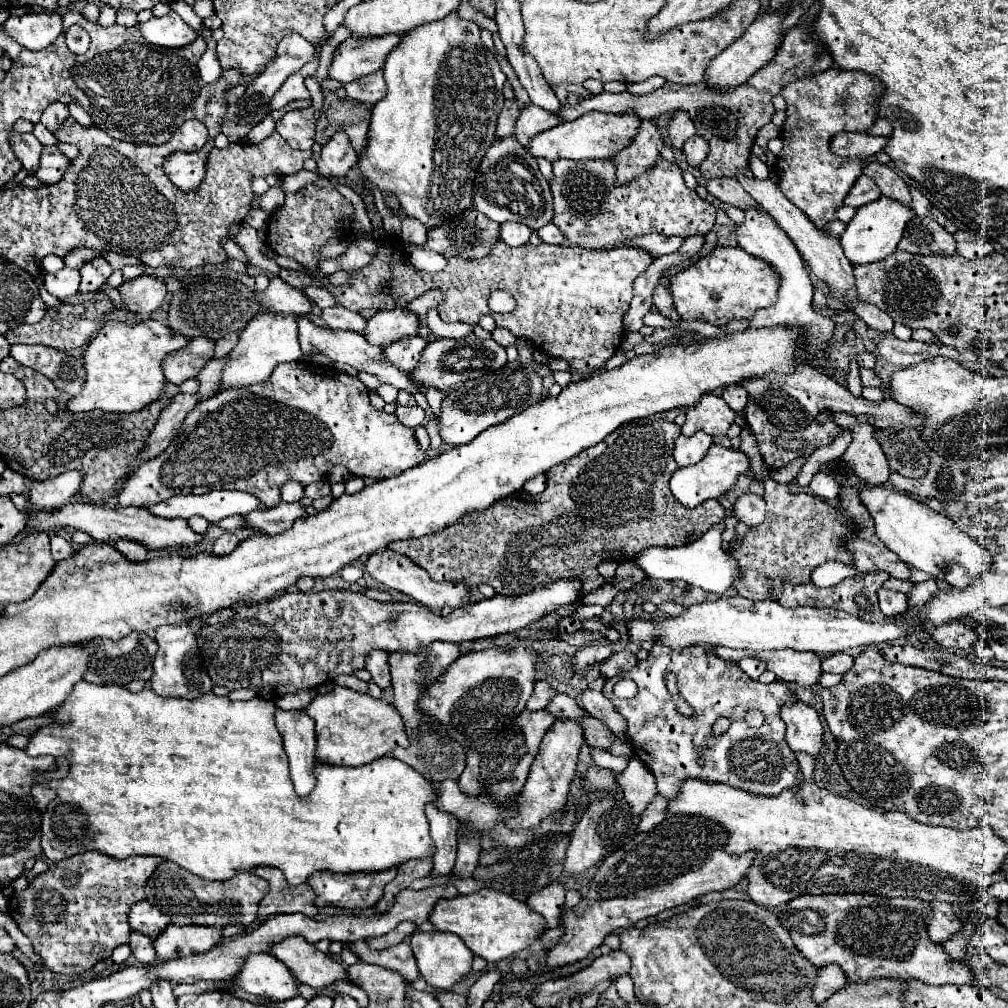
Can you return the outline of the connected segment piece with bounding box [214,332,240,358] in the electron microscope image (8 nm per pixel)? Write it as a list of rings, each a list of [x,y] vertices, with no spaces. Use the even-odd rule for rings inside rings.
[[[230,332],[230,334],[226,334],[226,338],[220,338],[218,344],[216,344],[214,358],[222,358],[222,356],[226,356],[228,352],[232,352],[232,348],[234,348],[236,342],[238,342],[238,338],[240,338],[240,332]]]

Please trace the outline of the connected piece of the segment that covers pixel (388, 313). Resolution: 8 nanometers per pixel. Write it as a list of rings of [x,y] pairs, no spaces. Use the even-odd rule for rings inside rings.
[[[406,308],[380,310],[368,320],[364,336],[366,340],[370,340],[370,344],[388,346],[402,338],[416,336],[418,328],[420,328],[418,316]]]

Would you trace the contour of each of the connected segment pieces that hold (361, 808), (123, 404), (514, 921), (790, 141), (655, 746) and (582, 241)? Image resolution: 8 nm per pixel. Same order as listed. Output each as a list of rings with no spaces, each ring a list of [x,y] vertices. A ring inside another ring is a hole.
[[[80,680],[70,698],[58,708],[58,724],[48,724],[42,732],[36,732],[26,748],[30,756],[66,756],[70,762],[70,772],[64,780],[48,782],[58,794],[56,802],[68,806],[62,806],[62,826],[42,826],[44,856],[50,862],[86,850],[96,850],[116,860],[138,854],[160,856],[204,880],[216,882],[230,880],[238,872],[258,866],[274,866],[284,872],[290,884],[298,886],[318,870],[342,874],[382,872],[412,858],[432,858],[434,842],[428,834],[424,814],[428,802],[442,812],[454,814],[460,828],[492,834],[494,848],[480,854],[480,866],[504,862],[514,852],[536,844],[540,836],[548,836],[548,840],[566,836],[576,824],[578,806],[566,804],[562,812],[544,818],[534,830],[510,830],[504,820],[518,812],[518,808],[514,808],[516,798],[504,802],[492,800],[484,788],[480,788],[478,796],[466,796],[456,780],[432,782],[394,756],[384,756],[356,768],[316,762],[316,786],[308,796],[300,798],[288,774],[288,760],[282,738],[274,726],[274,712],[276,704],[262,696],[246,702],[232,702],[212,692],[192,700],[162,698],[152,688],[132,694],[122,686],[102,686]]]
[[[116,320],[106,322],[82,356],[86,384],[84,390],[68,402],[70,412],[90,412],[96,408],[106,412],[136,412],[150,406],[160,398],[166,384],[162,360],[170,352],[186,348],[188,342],[190,338],[174,334],[172,328],[156,320],[146,320],[136,326],[128,326]]]
[[[488,888],[468,896],[440,900],[430,914],[430,922],[442,932],[460,936],[464,944],[486,962],[500,962],[516,952],[522,952],[524,948],[532,946],[546,930],[546,920],[538,912],[530,910],[526,902]]]
[[[830,68],[818,76],[788,84],[780,94],[786,100],[786,122],[782,126],[782,142],[784,148],[778,154],[778,166],[776,172],[780,174],[778,186],[786,194],[790,202],[794,202],[816,228],[826,230],[826,226],[836,220],[836,210],[844,206],[844,198],[848,190],[854,186],[858,176],[862,174],[862,158],[840,158],[830,152],[830,142],[840,132],[868,132],[872,124],[878,118],[878,100],[884,92],[884,84],[860,70],[842,70],[842,68]]]
[[[654,644],[646,660],[622,672],[622,676],[608,678],[602,692],[622,710],[622,716],[628,720],[628,736],[636,758],[652,770],[658,794],[668,800],[678,796],[680,786],[688,778],[708,780],[708,784],[728,784],[758,796],[778,796],[782,790],[804,782],[796,756],[784,740],[786,724],[780,718],[780,706],[794,700],[794,694],[784,682],[760,684],[748,678],[736,662],[718,658],[710,648],[690,646],[674,652],[664,644]],[[666,672],[678,676],[678,694],[694,708],[690,718],[676,710],[674,698],[664,684]],[[624,678],[638,684],[638,694],[630,700],[614,696],[614,684]],[[720,716],[730,720],[730,730],[714,736],[712,726]],[[702,754],[706,760],[704,766],[698,764]]]
[[[560,158],[554,164],[554,174],[550,180],[550,190],[554,198],[554,218],[552,224],[560,228],[566,240],[574,246],[586,250],[610,250],[622,246],[626,240],[644,236],[644,234],[666,234],[666,236],[692,236],[692,234],[706,234],[712,230],[716,220],[716,208],[702,200],[694,190],[684,184],[682,170],[676,162],[668,162],[658,158],[658,162],[644,174],[636,176],[628,184],[616,182],[616,166],[614,160],[566,160]]]

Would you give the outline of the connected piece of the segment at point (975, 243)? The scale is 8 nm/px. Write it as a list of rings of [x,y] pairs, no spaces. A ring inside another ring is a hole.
[[[958,230],[954,234],[954,240],[956,240],[956,246],[958,246],[956,252],[970,258],[970,260],[978,258],[978,256],[986,256],[986,254],[992,252],[992,246],[986,240],[980,240],[980,238],[964,232],[964,230]]]

